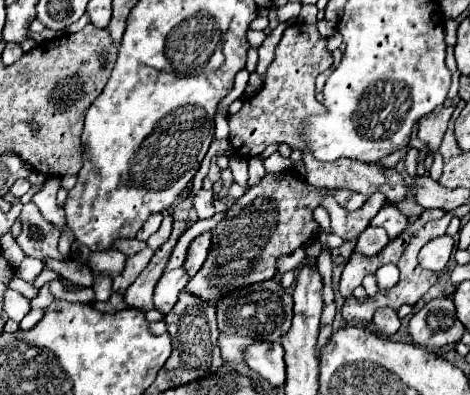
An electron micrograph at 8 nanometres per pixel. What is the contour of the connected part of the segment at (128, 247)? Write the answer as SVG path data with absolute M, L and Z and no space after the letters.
M119 238L119 240L113 244L113 248L115 248L115 250L125 252L127 256L133 256L133 254L137 254L139 250L143 250L143 248L145 248L145 242L141 242L141 240L127 240L127 238Z

